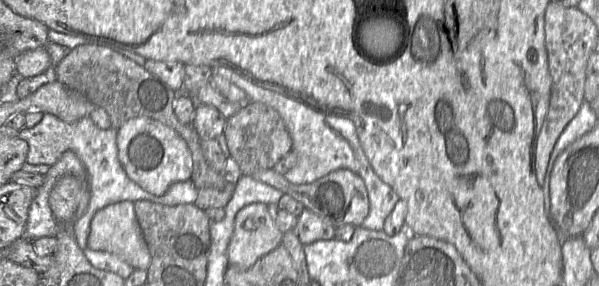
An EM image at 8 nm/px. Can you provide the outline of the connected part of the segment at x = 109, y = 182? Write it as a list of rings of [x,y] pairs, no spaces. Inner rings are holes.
[[[44,113],[42,120],[34,127],[25,127],[18,132],[17,138],[28,144],[28,154],[25,161],[28,164],[53,166],[67,150],[73,151],[84,164],[90,199],[87,210],[76,220],[73,228],[76,241],[82,250],[87,249],[90,223],[93,216],[97,211],[108,205],[122,201],[134,203],[139,200],[147,200],[162,205],[176,206],[194,204],[197,197],[198,189],[191,181],[176,182],[161,196],[155,196],[142,189],[128,177],[119,161],[117,134],[118,129],[112,127],[101,129],[89,116],[73,123],[67,123],[49,113]]]

